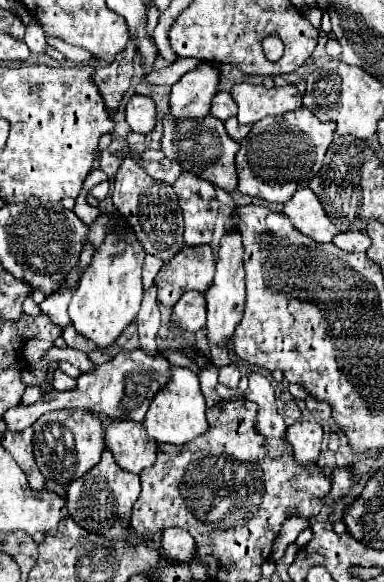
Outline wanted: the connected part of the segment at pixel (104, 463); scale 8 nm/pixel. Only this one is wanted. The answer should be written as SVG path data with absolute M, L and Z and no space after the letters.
M104 450L102 460L90 472L86 472L82 478L74 480L68 486L66 504L76 524L86 528L88 532L106 538L126 538L130 542L138 542L140 538L136 538L130 528L130 512L138 496L140 496L140 476L124 472L120 466L116 466L112 454Z

